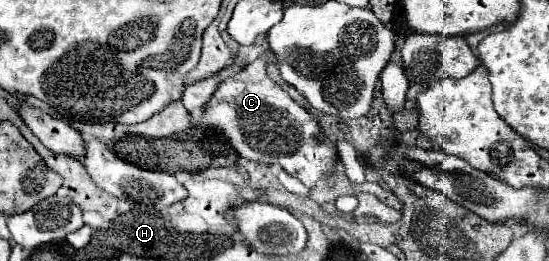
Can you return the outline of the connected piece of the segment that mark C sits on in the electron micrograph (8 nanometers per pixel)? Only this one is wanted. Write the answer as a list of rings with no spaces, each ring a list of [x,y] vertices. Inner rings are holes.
[[[268,49],[254,63],[244,67],[244,71],[222,81],[208,101],[208,127],[226,133],[230,145],[242,157],[256,163],[276,163],[306,187],[314,187],[316,181],[336,173],[336,145],[326,137],[318,121],[266,75],[270,57],[274,57],[274,53]]]

